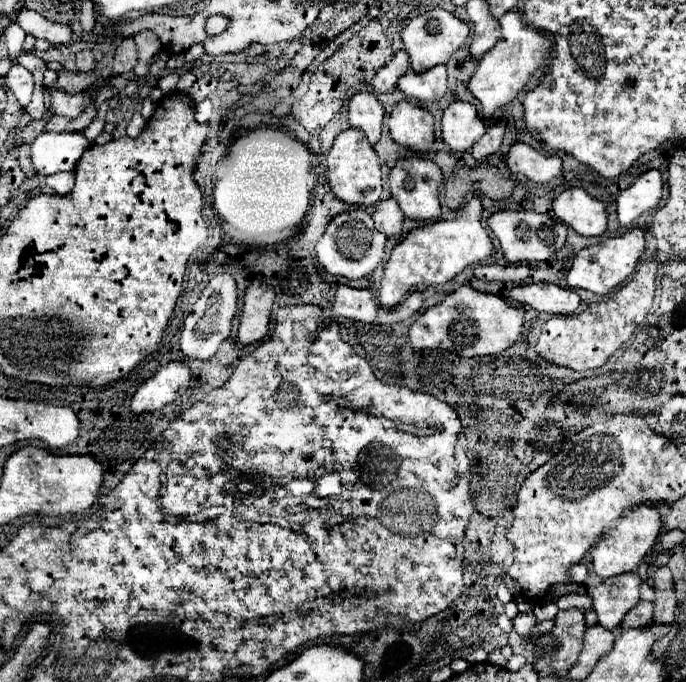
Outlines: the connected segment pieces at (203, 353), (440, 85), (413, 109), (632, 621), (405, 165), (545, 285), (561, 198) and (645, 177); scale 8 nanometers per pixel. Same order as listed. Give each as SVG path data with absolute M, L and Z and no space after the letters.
M217 274L211 278L203 294L193 306L193 312L185 318L181 330L181 352L185 358L193 360L211 360L219 346L231 334L231 320L237 312L237 286L231 274Z
M443 64L431 68L431 72L409 72L397 82L399 90L415 102L439 102L447 92L447 70Z
M407 100L393 108L389 116L389 132L399 146L415 152L429 152L435 142L431 112Z
M641 600L631 612L627 612L627 616L623 618L621 628L641 628L647 626L653 620L653 602Z
M423 158L399 160L389 174L389 182L391 182L391 194L399 202L407 218L423 220L423 222L439 218L441 204L437 196L439 196L439 186L441 186L441 168L435 162L423 160Z
M535 282L535 284L525 284L517 286L507 292L509 298L523 306L531 306L533 310L563 316L563 314L573 314L579 308L579 296L575 290L561 288L549 282Z
M569 188L553 200L555 216L581 236L603 236L607 212L603 202L591 198L583 188Z
M659 170L641 174L633 186L621 192L617 198L617 214L621 226L631 226L641 214L659 206L663 194L663 180Z

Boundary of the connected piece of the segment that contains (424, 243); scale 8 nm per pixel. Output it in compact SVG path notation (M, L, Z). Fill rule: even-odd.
M471 198L467 202L467 206L459 210L455 220L433 222L425 228L411 230L407 234L407 238L393 248L393 252L385 264L385 272L383 272L383 280L381 280L381 288L379 288L381 306L393 308L405 298L405 294L411 288L415 288L419 284L439 286L439 284L453 280L463 268L467 268L471 264L487 262L489 256L493 254L493 244L491 244L487 230L481 224L481 212L483 212L481 200Z

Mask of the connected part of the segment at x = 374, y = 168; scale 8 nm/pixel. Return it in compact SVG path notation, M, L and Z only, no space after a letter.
M349 128L343 130L337 138L335 144L331 146L327 154L327 168L329 168L329 186L335 198L347 204L357 204L357 206L375 206L381 200L381 162L375 154L375 150L369 146L367 138L363 132Z

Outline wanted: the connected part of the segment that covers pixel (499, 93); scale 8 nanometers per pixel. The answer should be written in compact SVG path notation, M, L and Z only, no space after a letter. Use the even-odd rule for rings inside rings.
M517 10L507 12L501 20L501 40L477 62L477 70L469 80L471 94L481 102L485 118L493 118L495 112L503 106L509 106L521 90L525 90L533 72L547 60L551 54L551 40L533 26L527 26Z

